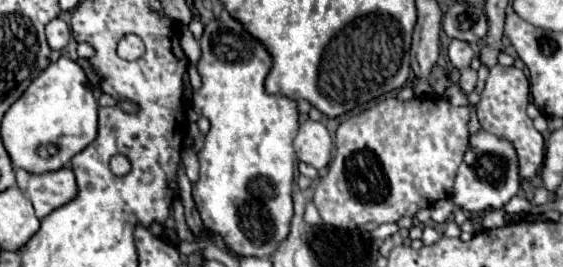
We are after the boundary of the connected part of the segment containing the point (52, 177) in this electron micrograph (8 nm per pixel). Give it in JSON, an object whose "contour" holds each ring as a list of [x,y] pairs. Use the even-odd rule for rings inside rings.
{"contour":[[[71,168],[45,172],[39,176],[17,170],[17,186],[31,200],[37,218],[47,216],[77,194],[77,184]]]}

